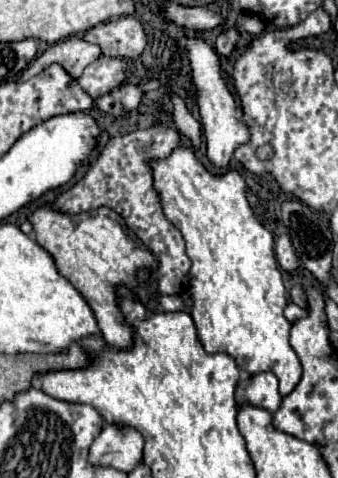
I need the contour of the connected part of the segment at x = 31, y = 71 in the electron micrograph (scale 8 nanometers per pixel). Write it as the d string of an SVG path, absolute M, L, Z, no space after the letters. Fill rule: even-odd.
M66 38L56 42L54 46L50 46L44 54L40 54L22 74L16 82L24 82L32 76L36 76L38 72L42 72L44 68L48 68L50 64L62 64L62 68L66 68L66 72L74 78L78 78L84 68L94 62L100 56L100 48L96 44L86 44L82 38Z

